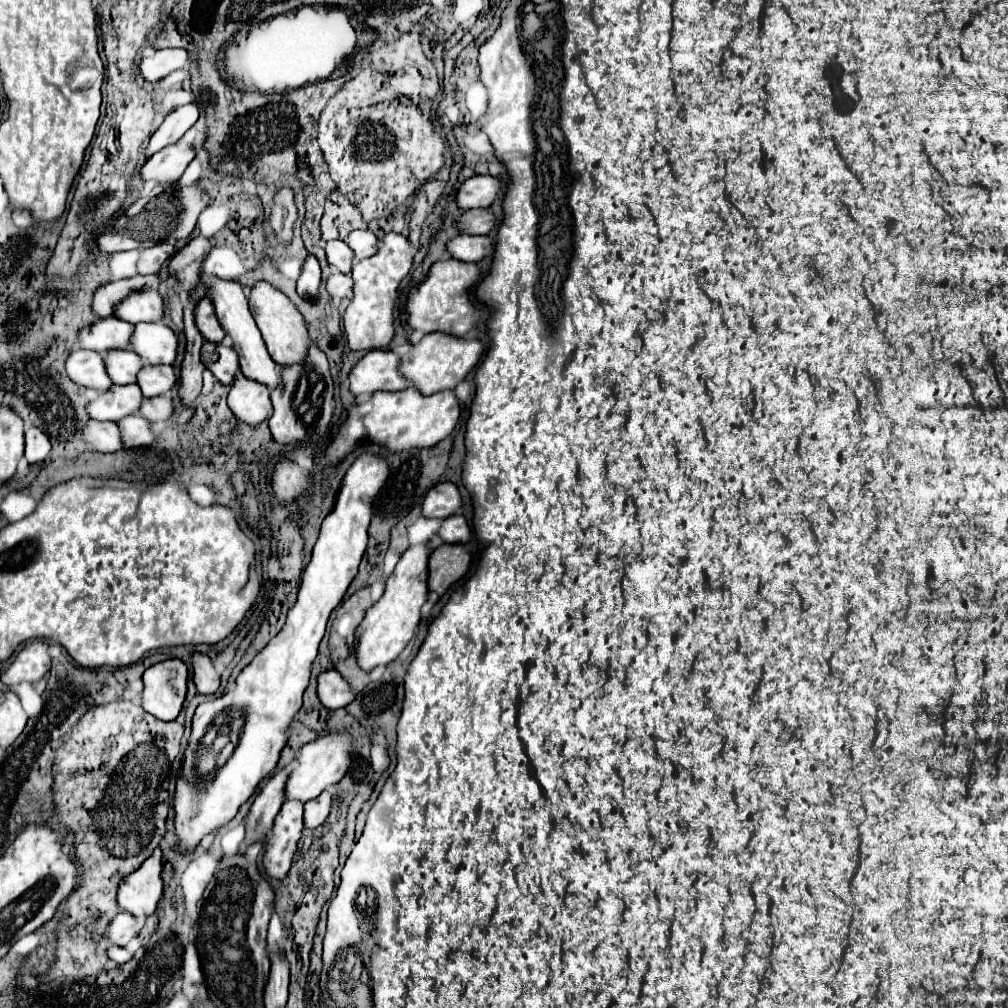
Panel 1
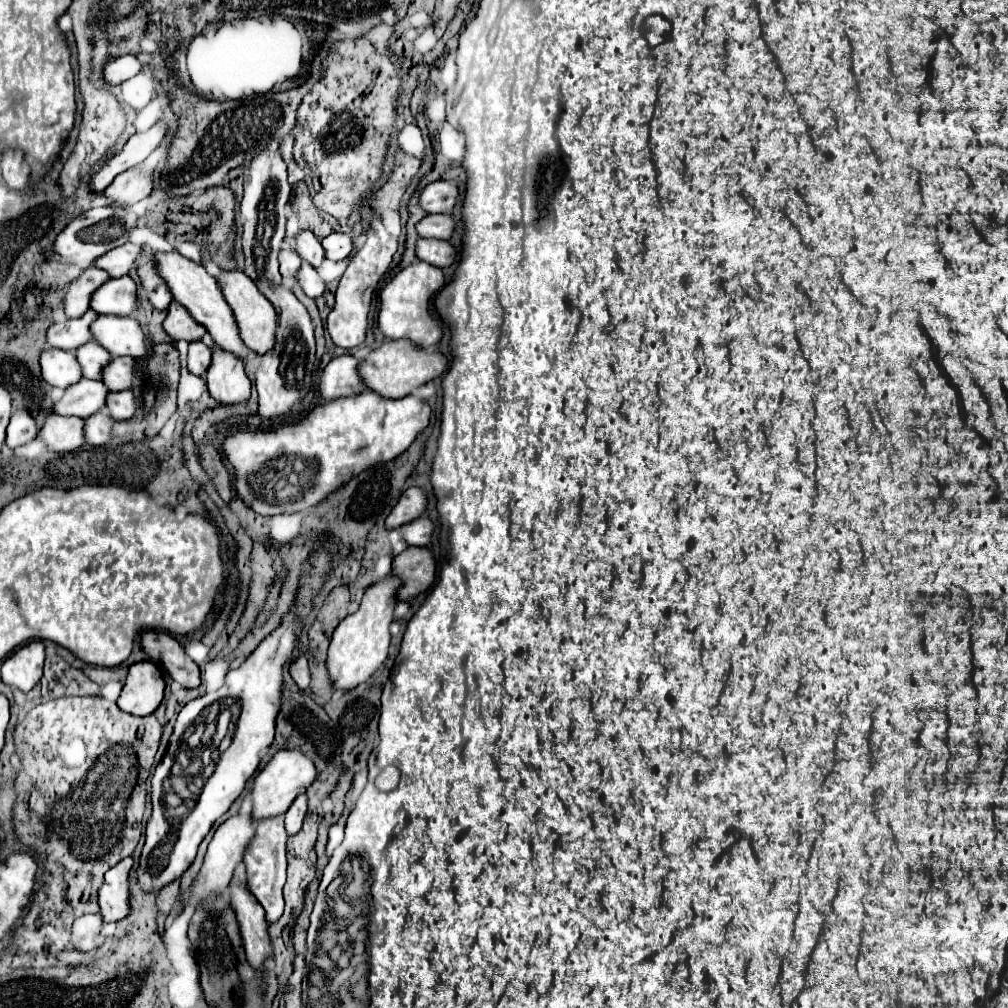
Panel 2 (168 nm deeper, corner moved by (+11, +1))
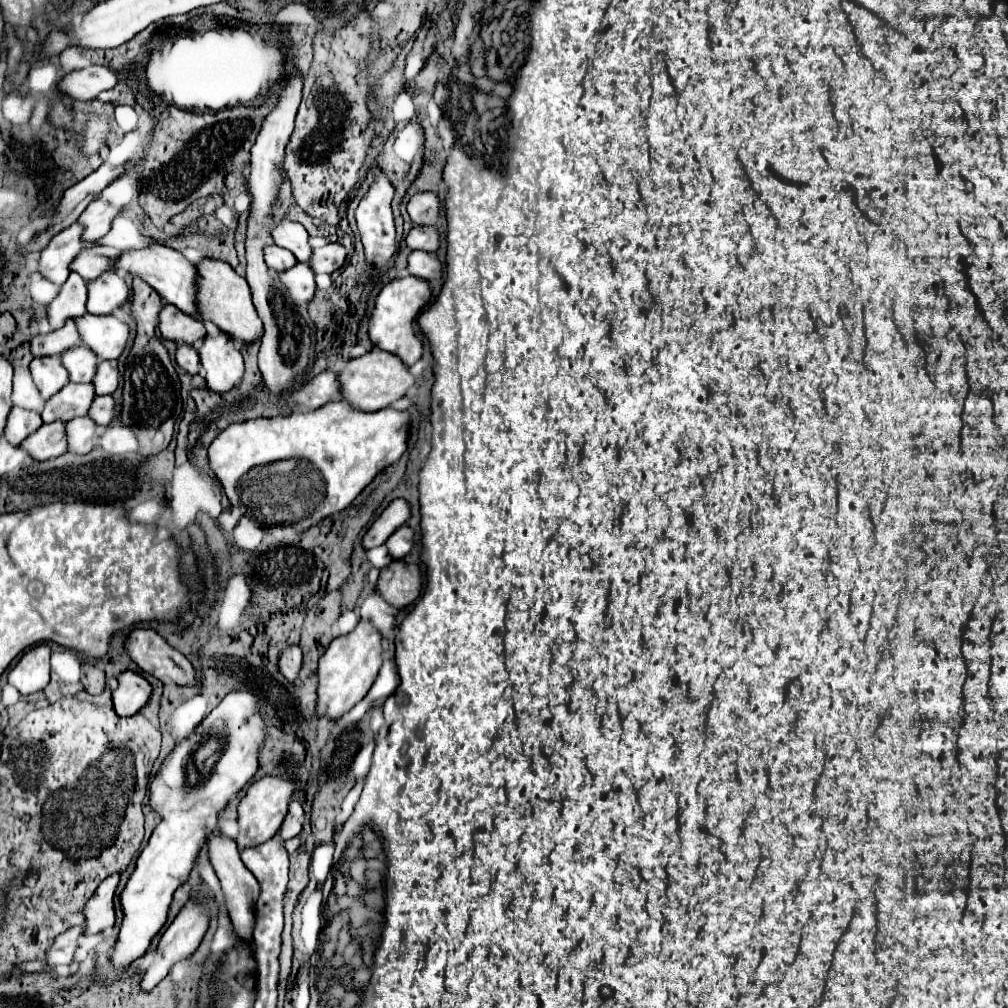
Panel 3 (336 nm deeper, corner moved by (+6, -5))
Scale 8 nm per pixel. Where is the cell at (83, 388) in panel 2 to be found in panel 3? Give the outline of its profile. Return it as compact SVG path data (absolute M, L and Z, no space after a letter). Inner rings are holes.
M68 384L64 390L56 392L52 398L46 400L46 406L42 410L42 420L44 422L68 422L76 416L86 416L88 406L92 404L94 398L94 388L92 384Z

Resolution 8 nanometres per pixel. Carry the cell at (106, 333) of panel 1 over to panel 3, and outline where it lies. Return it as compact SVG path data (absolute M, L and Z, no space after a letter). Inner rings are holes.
M72 320L64 322L62 328L48 332L44 336L34 336L30 342L30 350L34 356L52 356L52 354L60 354L72 346L80 344L80 336L76 334L76 326Z

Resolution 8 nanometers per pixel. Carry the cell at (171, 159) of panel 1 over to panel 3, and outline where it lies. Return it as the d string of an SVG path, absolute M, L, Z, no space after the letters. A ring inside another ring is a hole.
M90 202L88 208L80 214L78 222L84 226L84 238L86 242L96 242L100 240L108 230L110 230L110 224L112 224L112 218L120 214L120 208L114 208L106 202Z

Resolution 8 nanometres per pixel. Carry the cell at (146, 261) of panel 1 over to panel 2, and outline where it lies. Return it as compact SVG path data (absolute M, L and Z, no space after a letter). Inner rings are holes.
M123 244L123 246L117 246L113 248L111 252L103 254L99 260L97 260L97 266L107 270L111 274L111 278L121 278L121 276L127 276L129 270L133 268L133 262L141 256L141 246L137 244Z

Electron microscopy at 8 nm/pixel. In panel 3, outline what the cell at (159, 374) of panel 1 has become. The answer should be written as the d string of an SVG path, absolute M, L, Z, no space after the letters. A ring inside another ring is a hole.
M102 360L96 366L96 376L92 380L96 394L112 394L118 388L118 362L116 360Z

